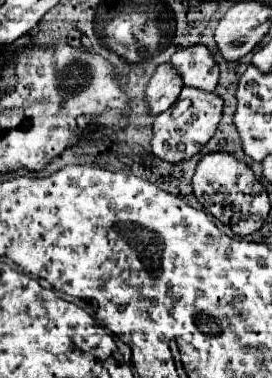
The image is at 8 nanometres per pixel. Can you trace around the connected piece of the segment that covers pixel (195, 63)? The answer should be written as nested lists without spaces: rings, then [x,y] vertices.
[[[192,45],[186,49],[176,51],[168,65],[180,75],[184,87],[202,89],[212,93],[218,83],[218,65],[212,59],[208,47],[204,45]]]

